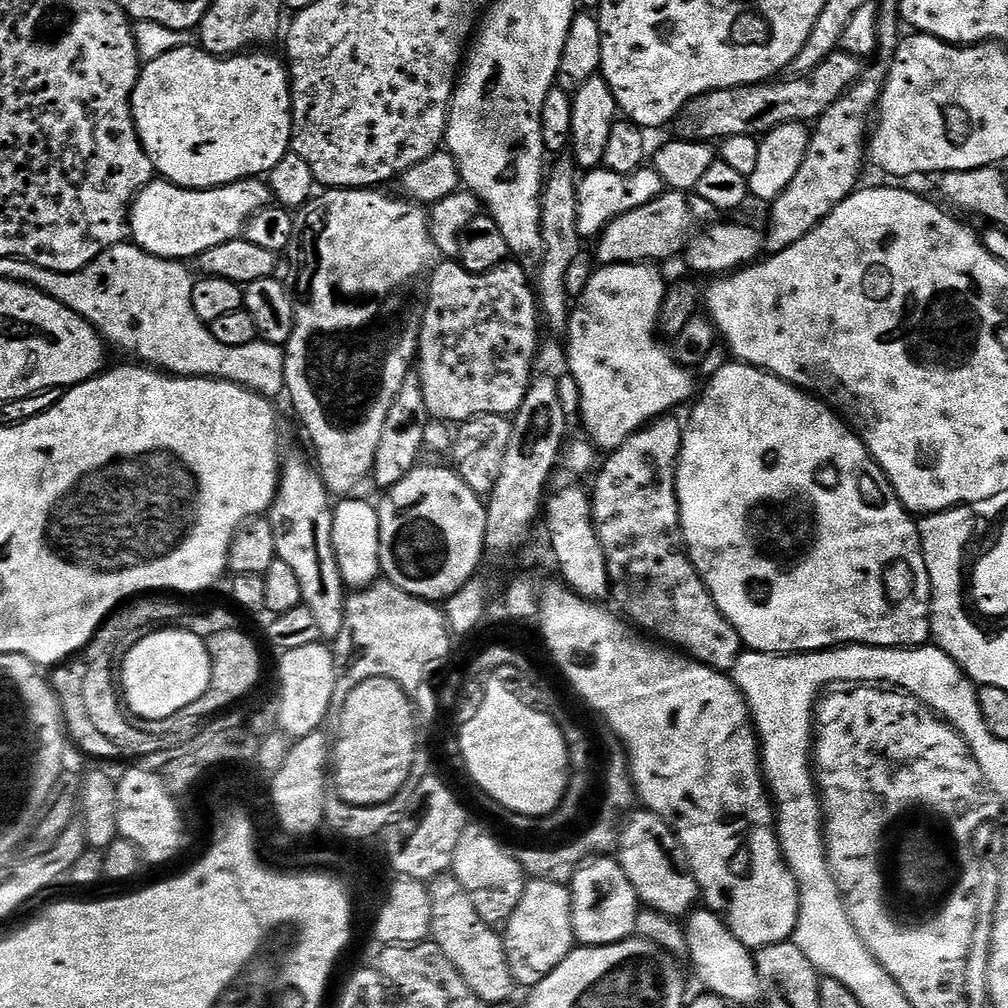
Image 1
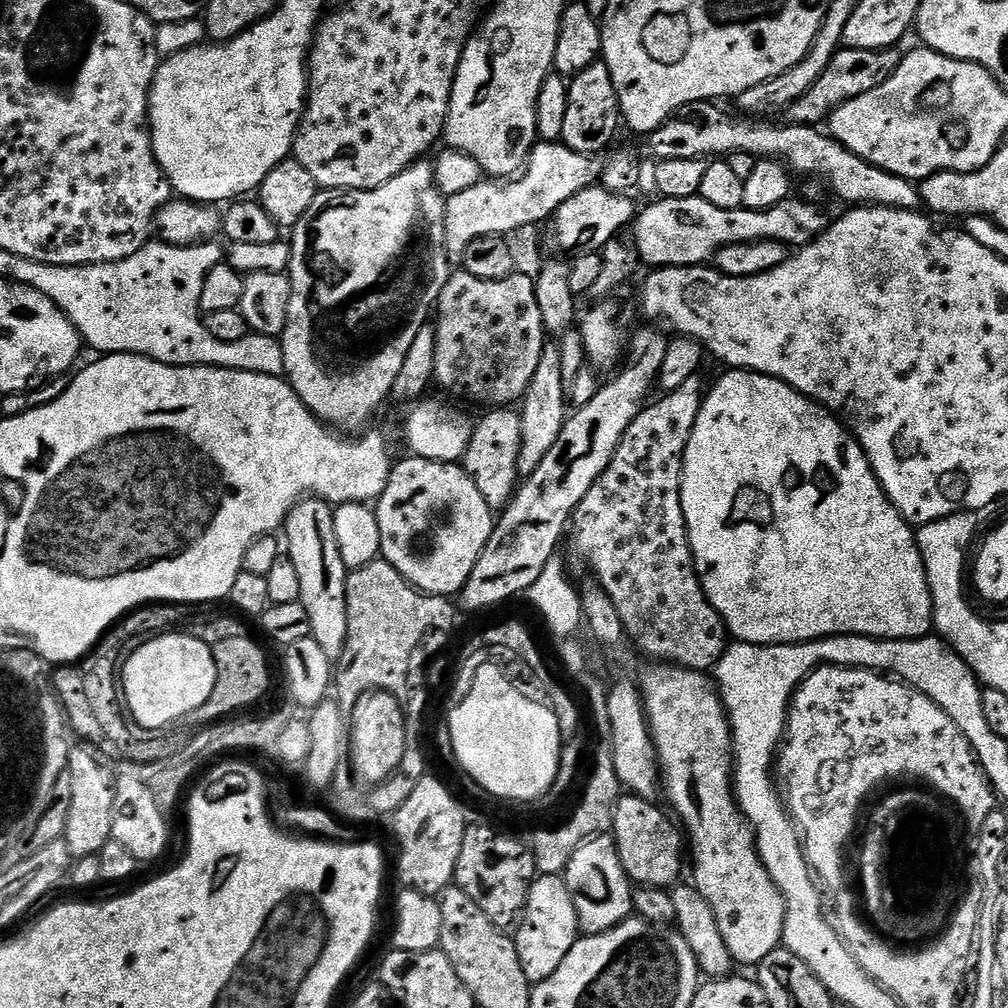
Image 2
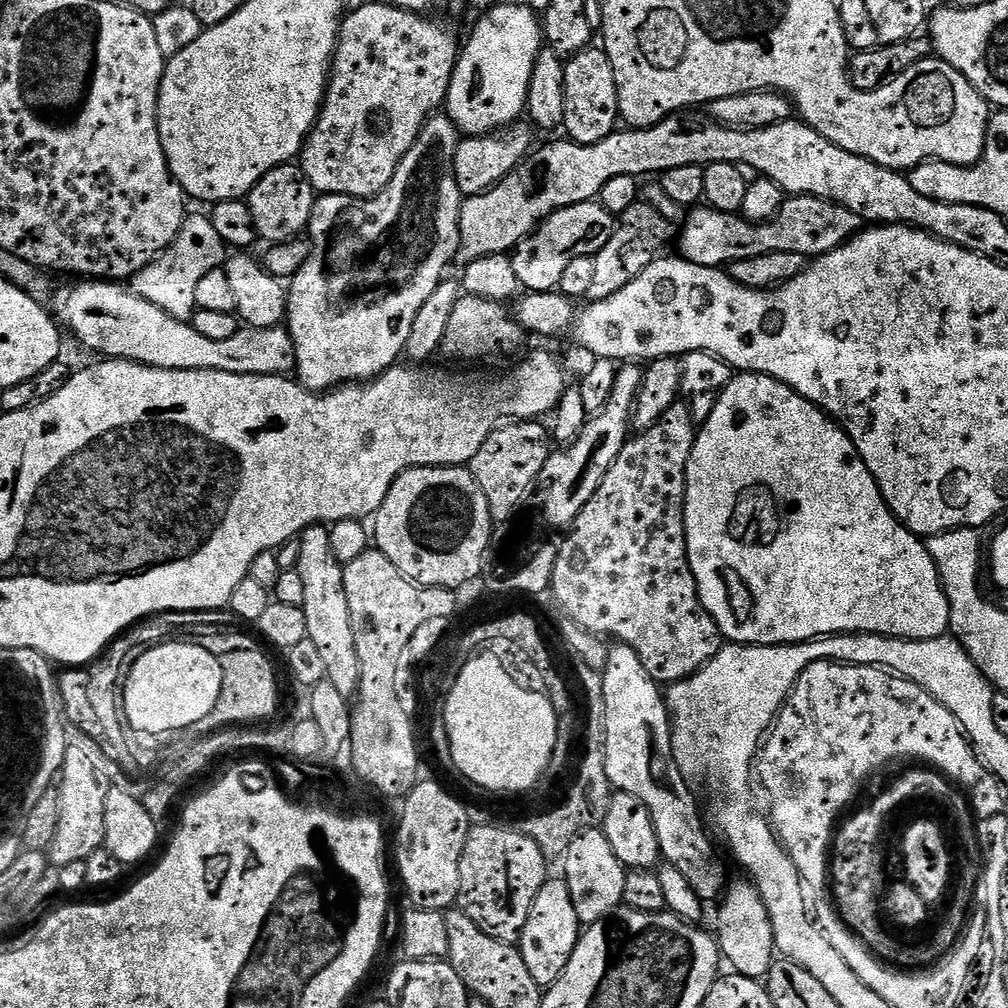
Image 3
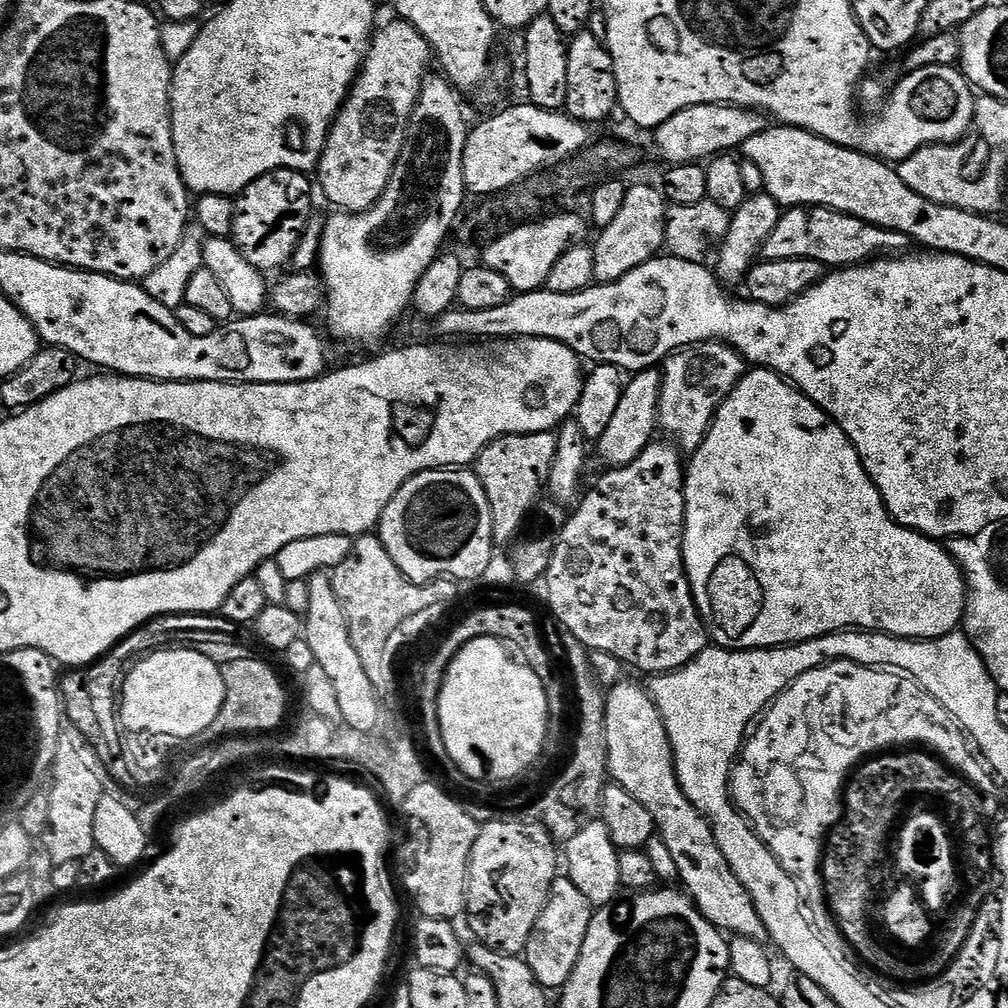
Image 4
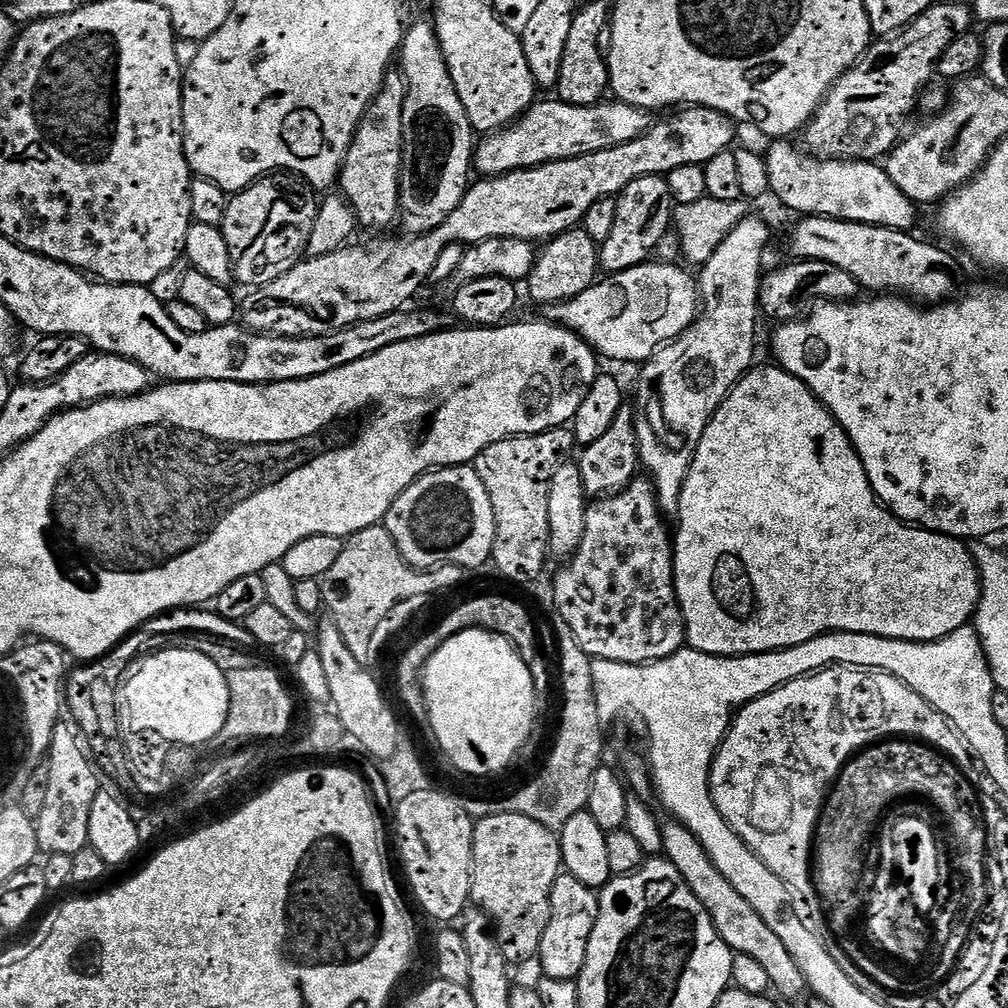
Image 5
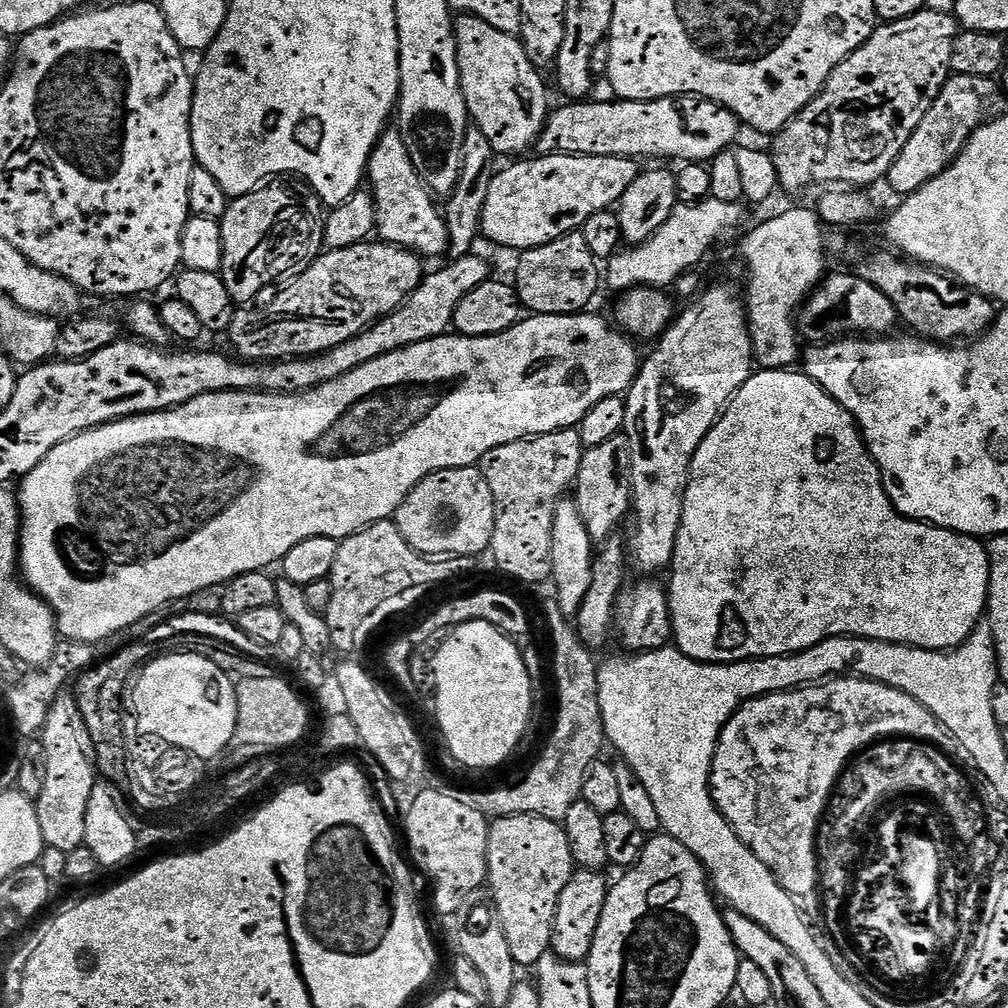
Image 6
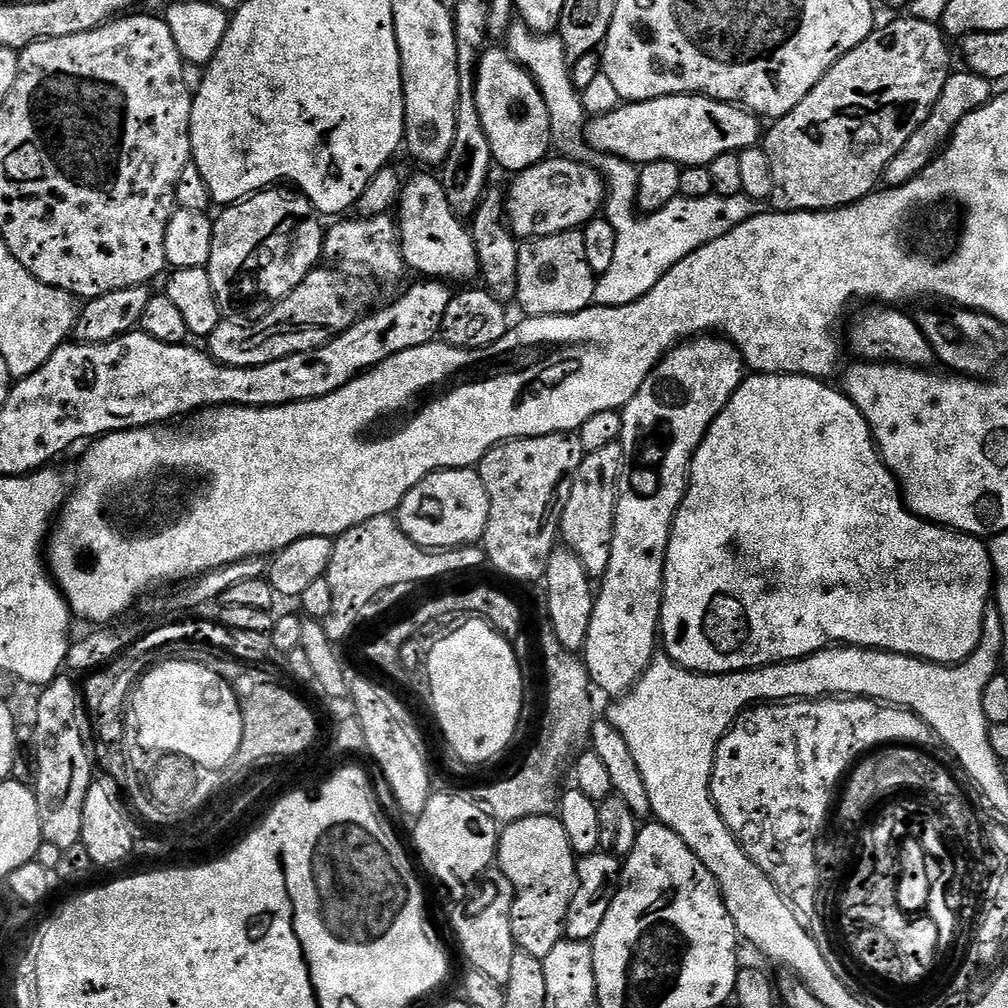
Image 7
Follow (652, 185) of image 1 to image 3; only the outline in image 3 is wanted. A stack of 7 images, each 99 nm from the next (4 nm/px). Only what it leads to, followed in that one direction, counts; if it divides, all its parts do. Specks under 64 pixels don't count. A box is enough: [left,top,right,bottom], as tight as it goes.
[511,200,617,292]

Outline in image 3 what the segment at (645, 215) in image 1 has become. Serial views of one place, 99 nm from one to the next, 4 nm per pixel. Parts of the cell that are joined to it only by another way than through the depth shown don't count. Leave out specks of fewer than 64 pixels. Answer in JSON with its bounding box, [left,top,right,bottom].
[680,196,861,269]

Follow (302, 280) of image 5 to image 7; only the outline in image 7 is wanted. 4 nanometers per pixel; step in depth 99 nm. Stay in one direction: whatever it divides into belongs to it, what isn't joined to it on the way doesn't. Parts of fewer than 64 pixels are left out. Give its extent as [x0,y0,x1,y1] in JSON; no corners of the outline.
[206,158,606,368]

